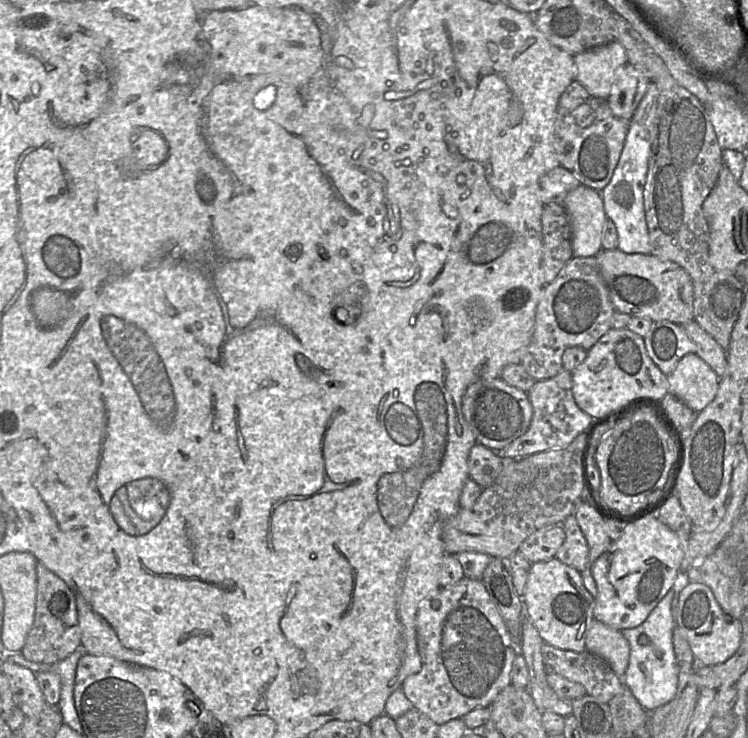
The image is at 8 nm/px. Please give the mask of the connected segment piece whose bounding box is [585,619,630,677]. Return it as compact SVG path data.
M593 619L585 642L586 650L604 659L619 677L629 661L629 643L621 631Z

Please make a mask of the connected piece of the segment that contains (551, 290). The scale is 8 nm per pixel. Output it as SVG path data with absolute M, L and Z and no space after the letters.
M572 257L556 279L545 285L536 309L534 331L521 365L536 381L553 378L563 370L565 349L578 346L588 351L611 329L614 313L596 257Z

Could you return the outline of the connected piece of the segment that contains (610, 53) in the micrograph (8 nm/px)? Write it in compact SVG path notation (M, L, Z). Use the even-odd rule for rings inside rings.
M618 41L572 56L576 65L576 80L592 96L606 100L617 75L628 62L626 51Z

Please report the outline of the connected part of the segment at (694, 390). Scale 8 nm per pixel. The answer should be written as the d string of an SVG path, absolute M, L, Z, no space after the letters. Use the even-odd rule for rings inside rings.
M696 353L682 357L667 380L668 393L695 413L702 411L718 391L718 376Z

